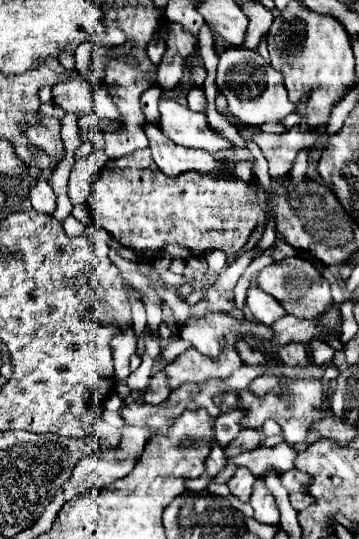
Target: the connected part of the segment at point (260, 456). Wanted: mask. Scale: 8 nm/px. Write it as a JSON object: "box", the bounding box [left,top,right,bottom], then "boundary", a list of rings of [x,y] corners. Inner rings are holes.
{"box":[215,442,297,484],"boundary":[[[281,442],[281,444],[273,446],[273,448],[261,446],[257,450],[243,452],[239,456],[235,456],[235,458],[229,458],[225,470],[219,472],[215,482],[225,484],[229,480],[229,476],[233,476],[233,468],[237,468],[237,466],[247,466],[253,472],[253,476],[261,476],[267,468],[275,468],[279,472],[285,472],[285,470],[293,468],[295,456],[297,456],[297,450],[287,442]]]}

